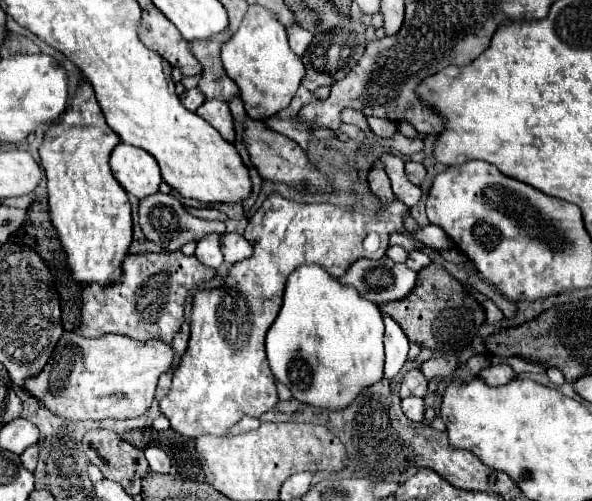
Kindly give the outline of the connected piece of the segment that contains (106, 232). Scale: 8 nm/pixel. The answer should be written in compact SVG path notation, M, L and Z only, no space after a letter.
M83 78L77 92L69 98L67 110L47 128L43 144L39 148L41 164L47 172L51 220L55 230L59 232L61 246L67 252L67 262L77 282L109 284L115 282L115 278L119 280L121 262L127 256L131 244L131 204L127 192L121 188L121 184L115 180L109 168L109 154L119 142L119 136L105 124L91 84Z

